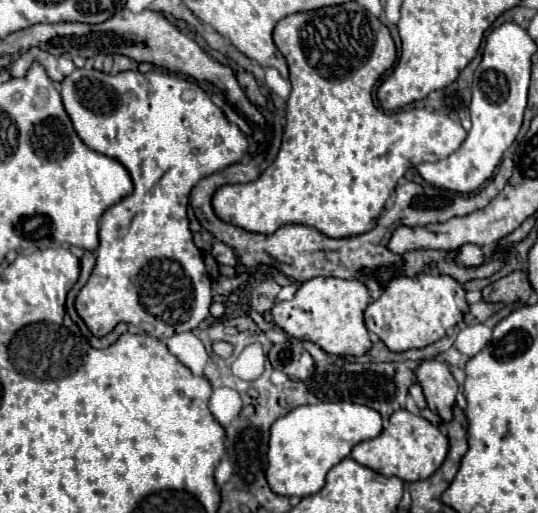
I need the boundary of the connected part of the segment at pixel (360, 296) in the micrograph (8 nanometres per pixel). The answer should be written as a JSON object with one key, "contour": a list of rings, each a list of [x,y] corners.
{"contour":[[[313,278],[299,286],[293,300],[277,302],[271,310],[273,322],[287,334],[303,340],[313,340],[327,354],[337,356],[361,356],[371,350],[369,330],[363,320],[365,308],[373,302],[371,292],[361,280],[341,278]]]}

